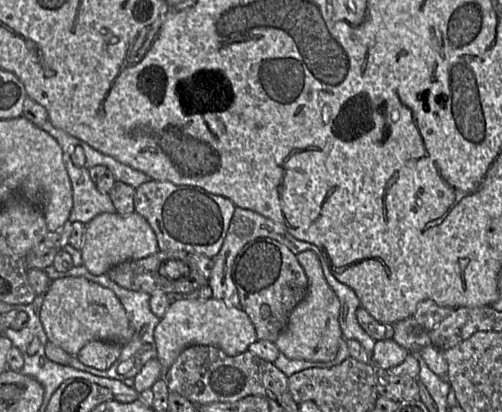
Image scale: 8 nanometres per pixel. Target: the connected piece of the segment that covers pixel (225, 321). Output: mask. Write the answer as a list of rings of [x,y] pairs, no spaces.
[[[196,299],[172,302],[154,330],[157,358],[164,373],[188,346],[209,345],[221,349],[229,356],[248,350],[257,339],[249,316],[241,309],[227,305],[221,299]]]

